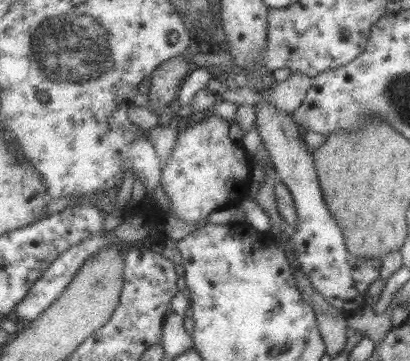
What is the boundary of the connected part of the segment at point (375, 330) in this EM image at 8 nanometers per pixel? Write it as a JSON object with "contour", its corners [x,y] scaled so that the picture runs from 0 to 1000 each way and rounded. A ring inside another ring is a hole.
{"contour":[[[893,842],[883,859],[873,859],[868,870],[844,878],[844,895],[856,909],[856,925],[876,920],[883,931],[893,931],[922,953],[937,925],[956,909],[951,889],[951,861],[941,856],[934,867],[917,870],[907,859],[907,848]]]}

